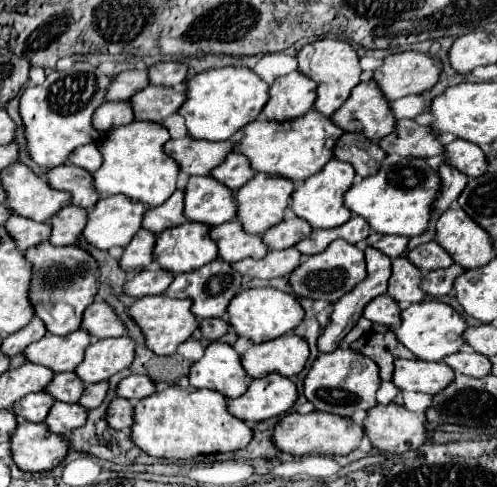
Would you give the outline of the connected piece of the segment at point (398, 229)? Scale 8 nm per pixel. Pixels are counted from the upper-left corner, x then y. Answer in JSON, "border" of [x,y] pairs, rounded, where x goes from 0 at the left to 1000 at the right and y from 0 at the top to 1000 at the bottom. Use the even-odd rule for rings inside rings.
{"border":[[[785,320],[785,333],[793,337],[777,337],[757,357],[712,374],[692,398],[692,423],[708,439],[728,444],[740,464],[765,480],[805,480],[821,489],[849,480],[861,472],[869,452],[865,419],[885,390],[881,353],[853,324]]]}

